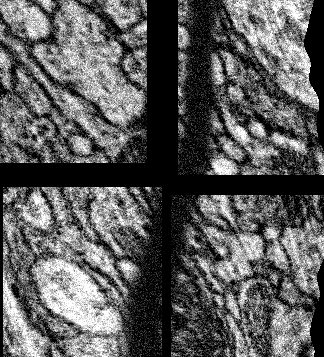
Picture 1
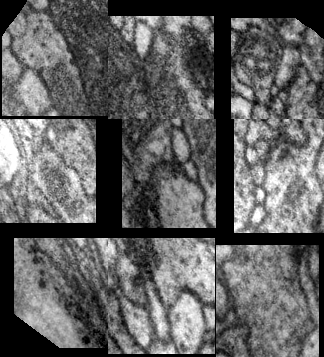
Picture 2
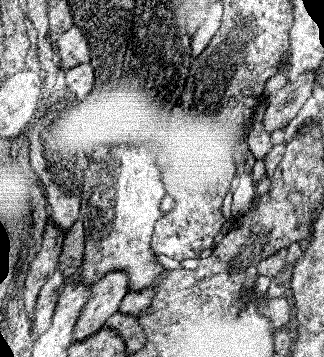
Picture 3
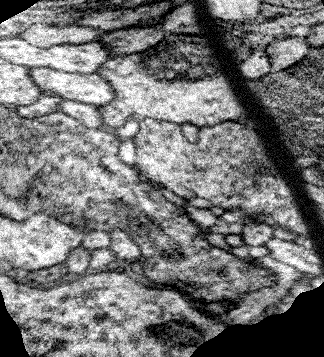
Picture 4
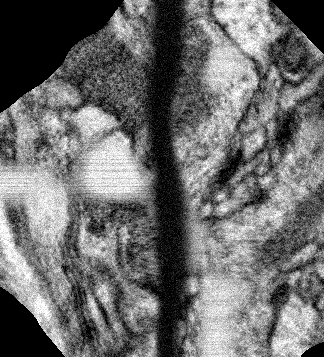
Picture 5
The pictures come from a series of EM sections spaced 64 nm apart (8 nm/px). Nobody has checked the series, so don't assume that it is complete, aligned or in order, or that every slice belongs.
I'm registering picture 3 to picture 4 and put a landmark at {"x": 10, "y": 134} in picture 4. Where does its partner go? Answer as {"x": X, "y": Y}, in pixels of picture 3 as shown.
{"x": 159, "y": 354}

